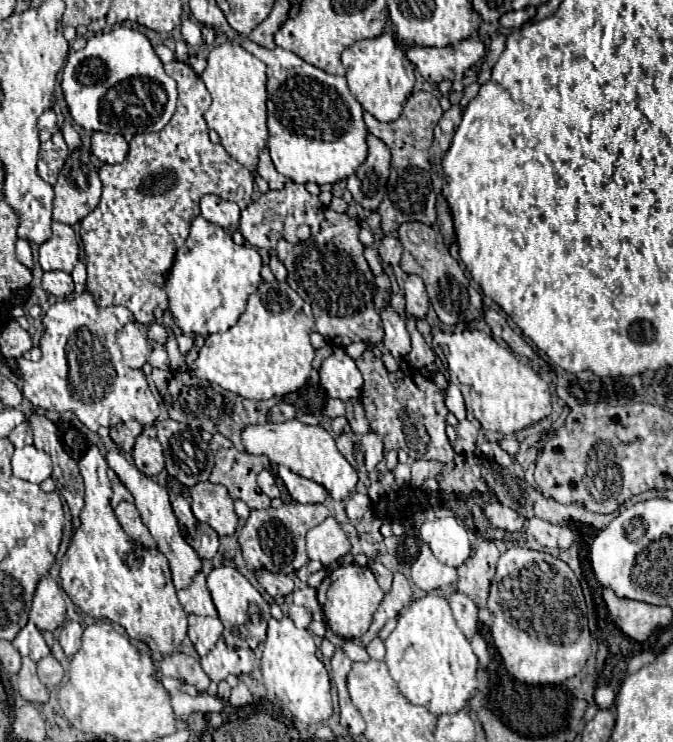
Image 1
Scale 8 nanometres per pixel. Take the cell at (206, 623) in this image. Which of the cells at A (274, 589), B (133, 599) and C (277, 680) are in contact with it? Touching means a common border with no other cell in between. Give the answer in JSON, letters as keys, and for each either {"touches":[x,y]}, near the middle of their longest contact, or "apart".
{"A":"apart","B":{"touches":[187,627]},"C":"apart"}

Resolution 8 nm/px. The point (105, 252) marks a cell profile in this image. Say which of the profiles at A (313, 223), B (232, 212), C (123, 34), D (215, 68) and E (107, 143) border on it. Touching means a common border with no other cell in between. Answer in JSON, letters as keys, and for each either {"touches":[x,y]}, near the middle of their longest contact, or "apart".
{"A":{"touches":[246,206]},"B":{"touches":[218,196]},"C":{"touches":[175,104]},"D":{"touches":[209,104]},"E":{"touches":[124,157]}}

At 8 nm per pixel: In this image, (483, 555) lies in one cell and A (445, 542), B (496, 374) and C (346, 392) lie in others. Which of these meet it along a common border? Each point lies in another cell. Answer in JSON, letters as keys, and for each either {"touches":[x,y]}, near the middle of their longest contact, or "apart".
{"A":{"touches":[464,561]},"B":"apart","C":"apart"}

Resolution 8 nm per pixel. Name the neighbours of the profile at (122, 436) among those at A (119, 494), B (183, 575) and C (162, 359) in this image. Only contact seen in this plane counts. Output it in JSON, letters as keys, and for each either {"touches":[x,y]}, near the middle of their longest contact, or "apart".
{"A":"apart","B":{"touches":[123,453]},"C":"apart"}

